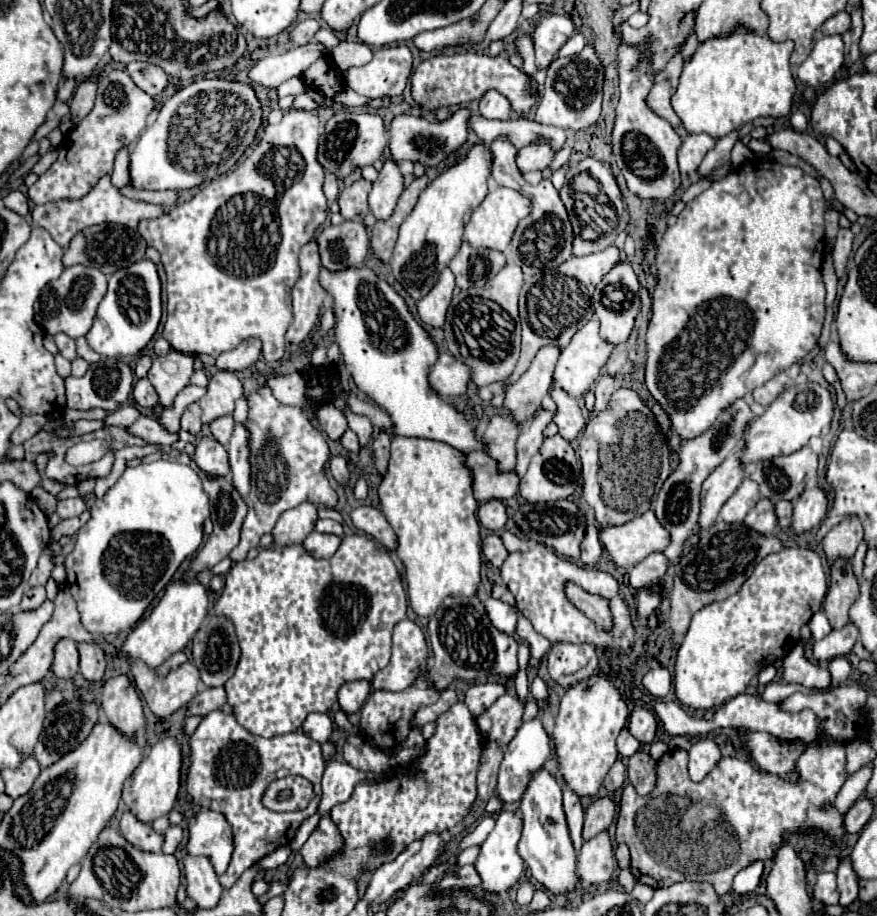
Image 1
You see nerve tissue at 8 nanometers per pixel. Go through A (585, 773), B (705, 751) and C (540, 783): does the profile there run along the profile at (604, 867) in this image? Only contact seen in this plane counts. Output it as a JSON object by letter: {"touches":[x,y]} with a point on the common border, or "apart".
{"A":"apart","B":"apart","C":{"touches":[575,868]}}

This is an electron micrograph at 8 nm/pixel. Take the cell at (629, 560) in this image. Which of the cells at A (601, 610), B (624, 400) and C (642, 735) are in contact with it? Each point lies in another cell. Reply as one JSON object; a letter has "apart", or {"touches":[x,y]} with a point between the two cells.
{"A":"apart","B":{"touches":[626,521]},"C":"apart"}

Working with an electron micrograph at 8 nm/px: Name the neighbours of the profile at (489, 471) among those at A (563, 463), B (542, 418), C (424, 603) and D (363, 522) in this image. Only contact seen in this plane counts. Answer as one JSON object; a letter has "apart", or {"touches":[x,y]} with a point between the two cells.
{"A":{"touches":[517,488]},"B":{"touches":[516,474]},"C":{"touches":[471,478]},"D":"apart"}

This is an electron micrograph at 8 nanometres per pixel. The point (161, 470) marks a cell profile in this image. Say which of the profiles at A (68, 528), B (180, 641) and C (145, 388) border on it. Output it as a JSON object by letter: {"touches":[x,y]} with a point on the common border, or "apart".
{"A":{"touches":[86,521]},"B":{"touches":[162,590]},"C":"apart"}

